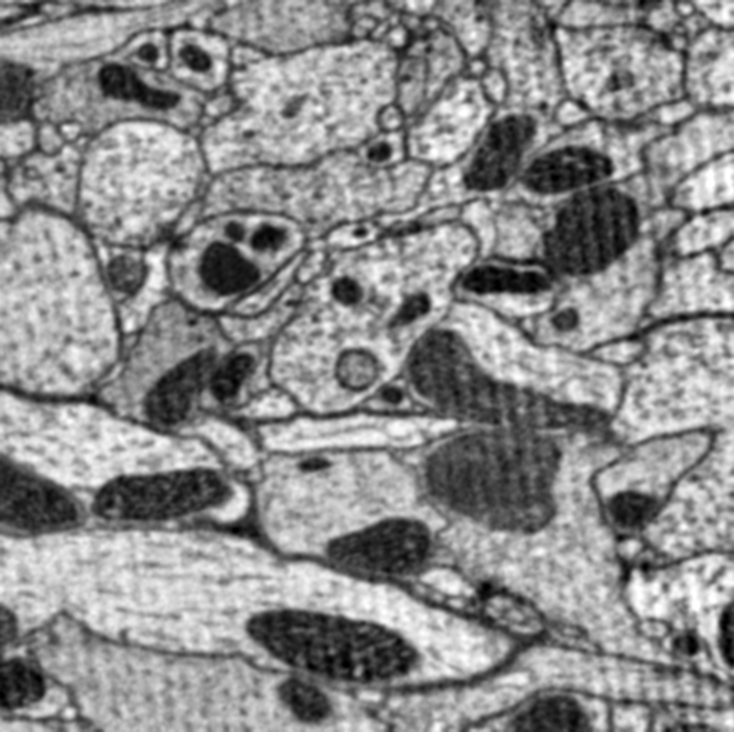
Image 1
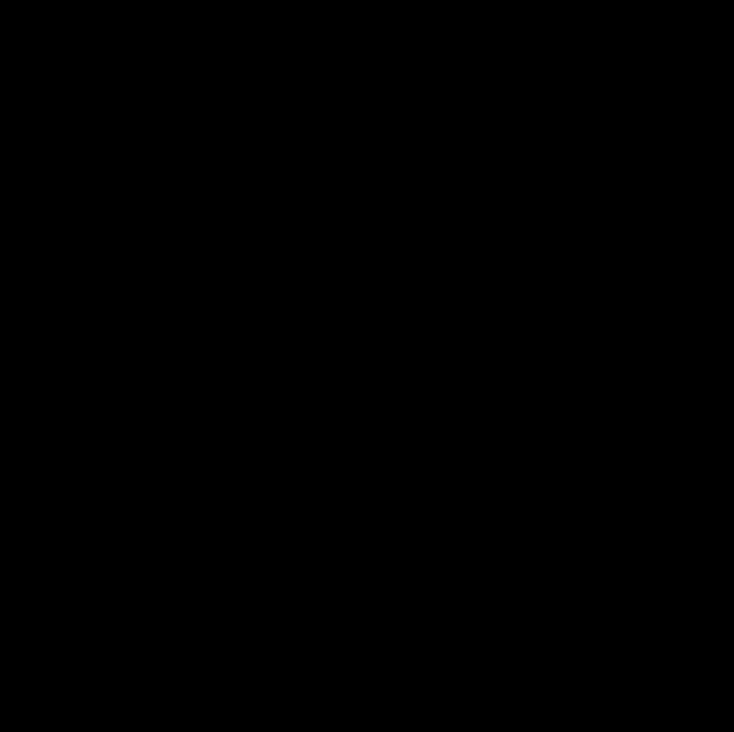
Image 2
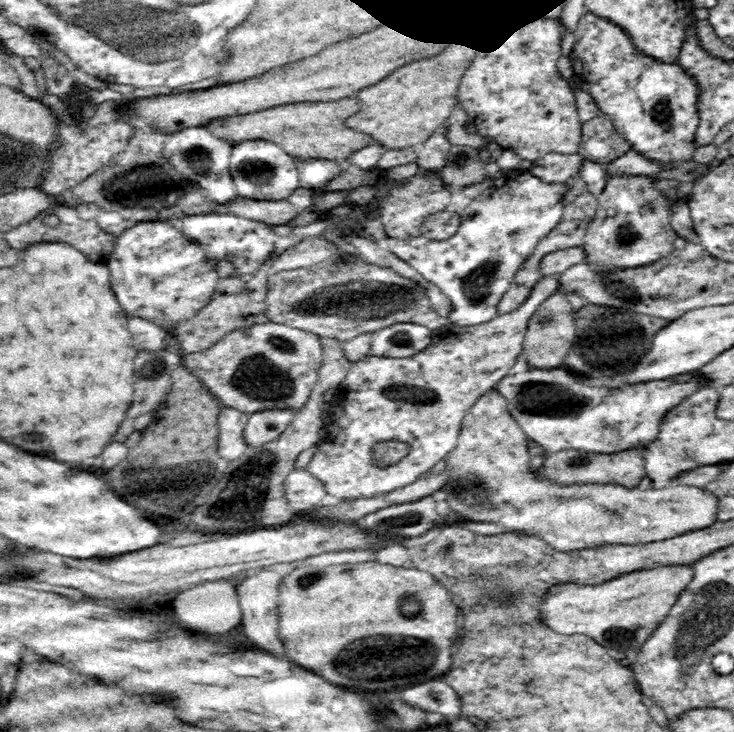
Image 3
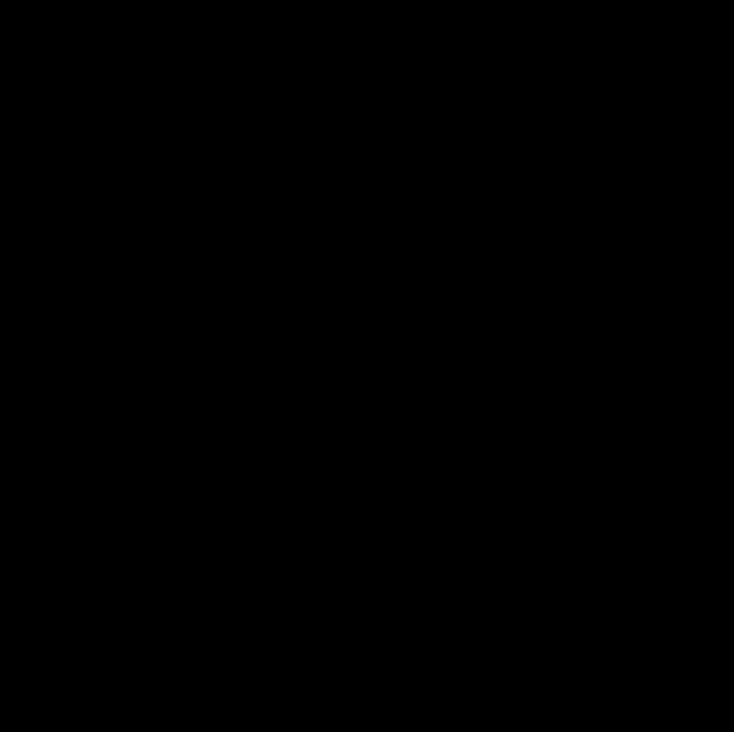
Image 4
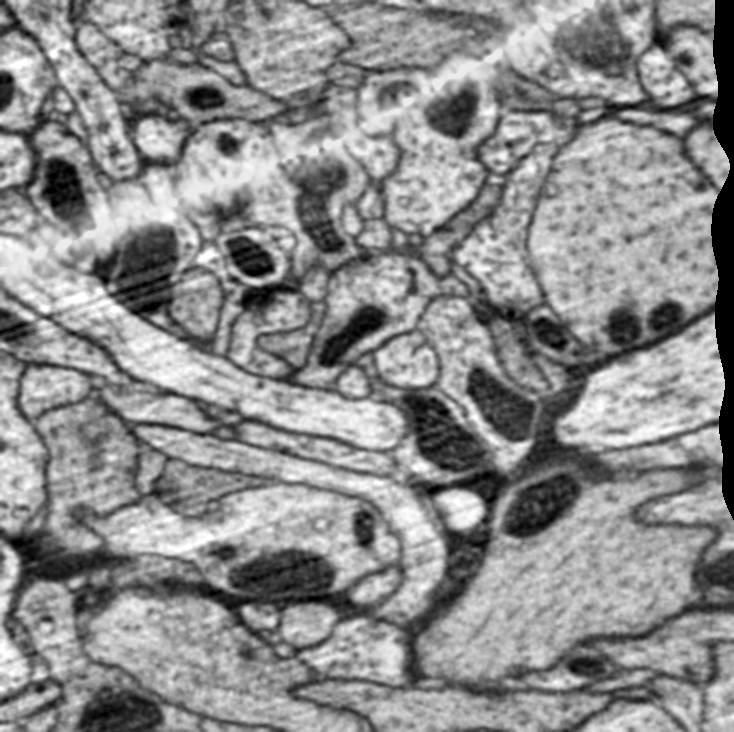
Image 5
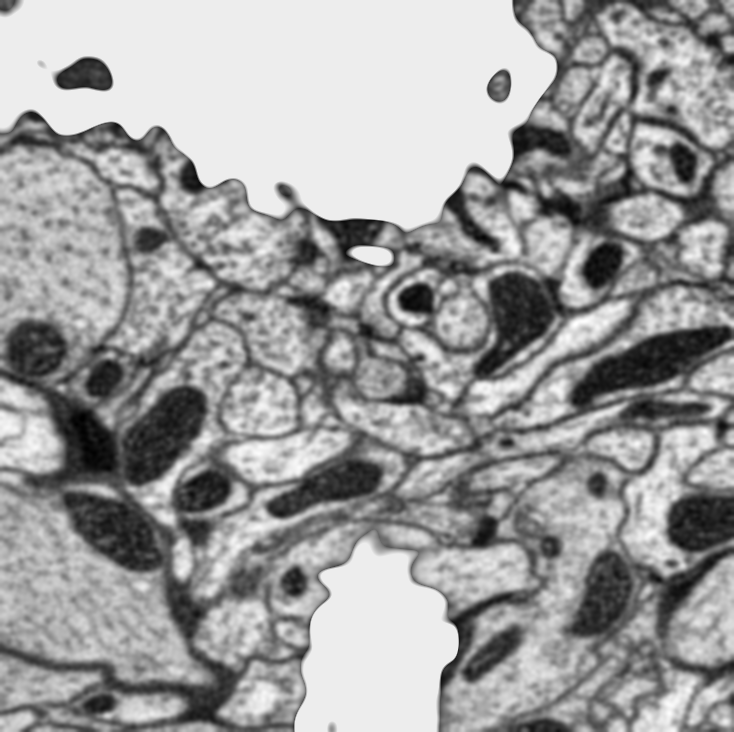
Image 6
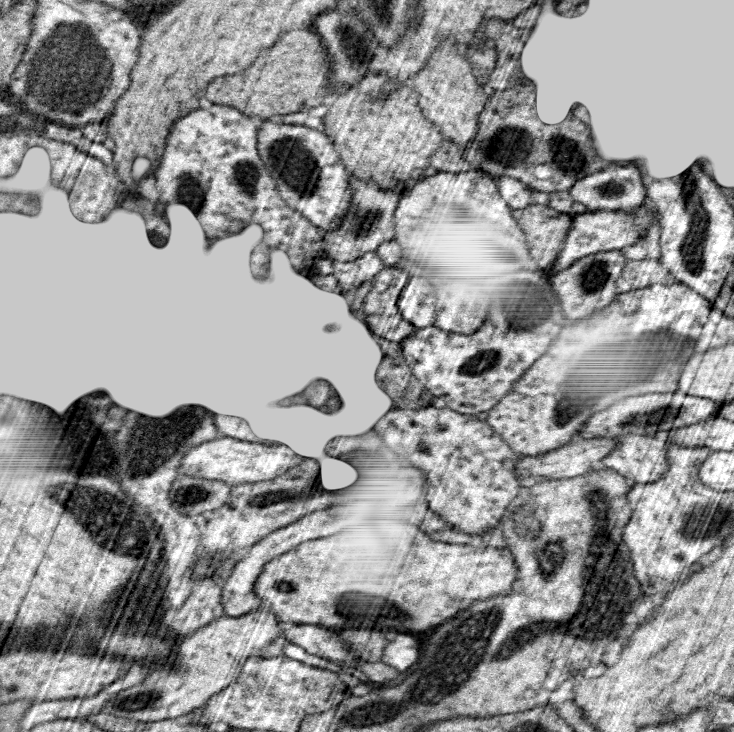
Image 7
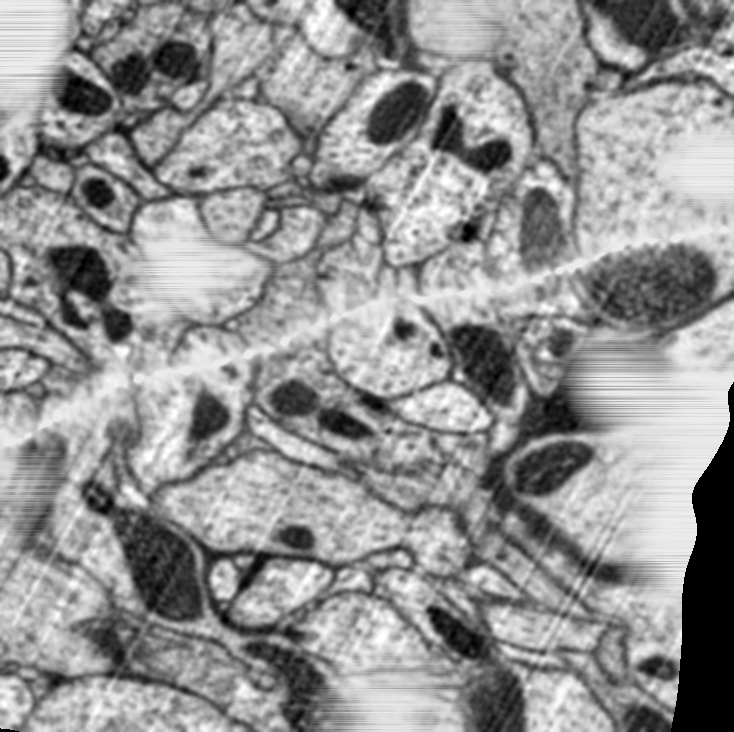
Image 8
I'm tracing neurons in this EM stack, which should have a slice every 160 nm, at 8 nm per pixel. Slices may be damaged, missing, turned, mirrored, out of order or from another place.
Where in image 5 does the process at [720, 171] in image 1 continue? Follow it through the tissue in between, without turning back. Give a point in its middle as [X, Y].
[80, 304]

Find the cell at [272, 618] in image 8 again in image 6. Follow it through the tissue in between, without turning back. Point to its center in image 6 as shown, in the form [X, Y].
[296, 633]

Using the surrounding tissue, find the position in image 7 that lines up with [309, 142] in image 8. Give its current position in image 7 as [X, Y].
[385, 216]

